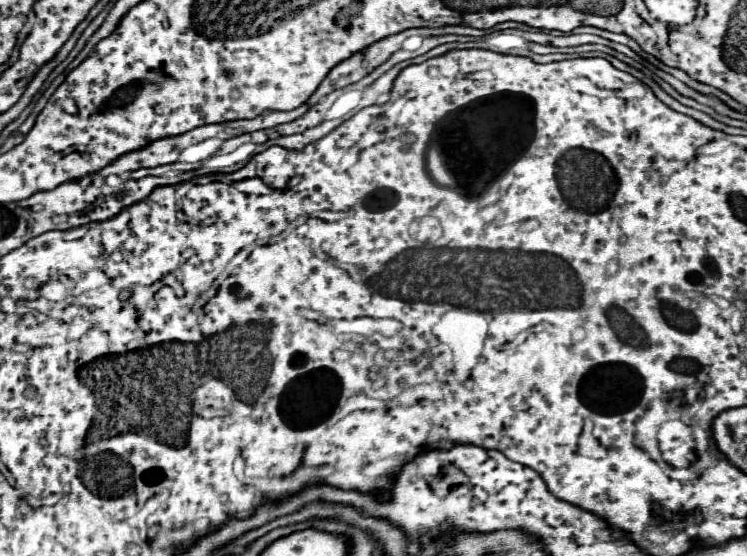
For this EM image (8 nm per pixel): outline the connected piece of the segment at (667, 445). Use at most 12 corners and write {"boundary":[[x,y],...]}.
{"boundary":[[669,420],[659,428],[663,460],[691,460],[691,426]]}

